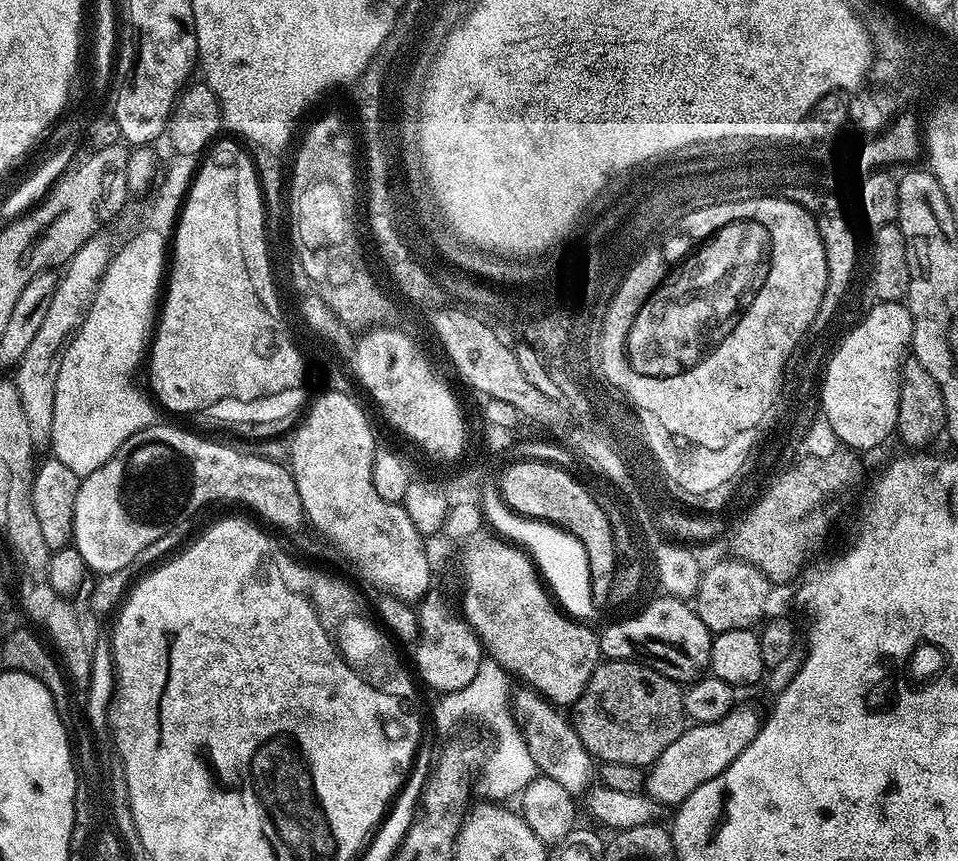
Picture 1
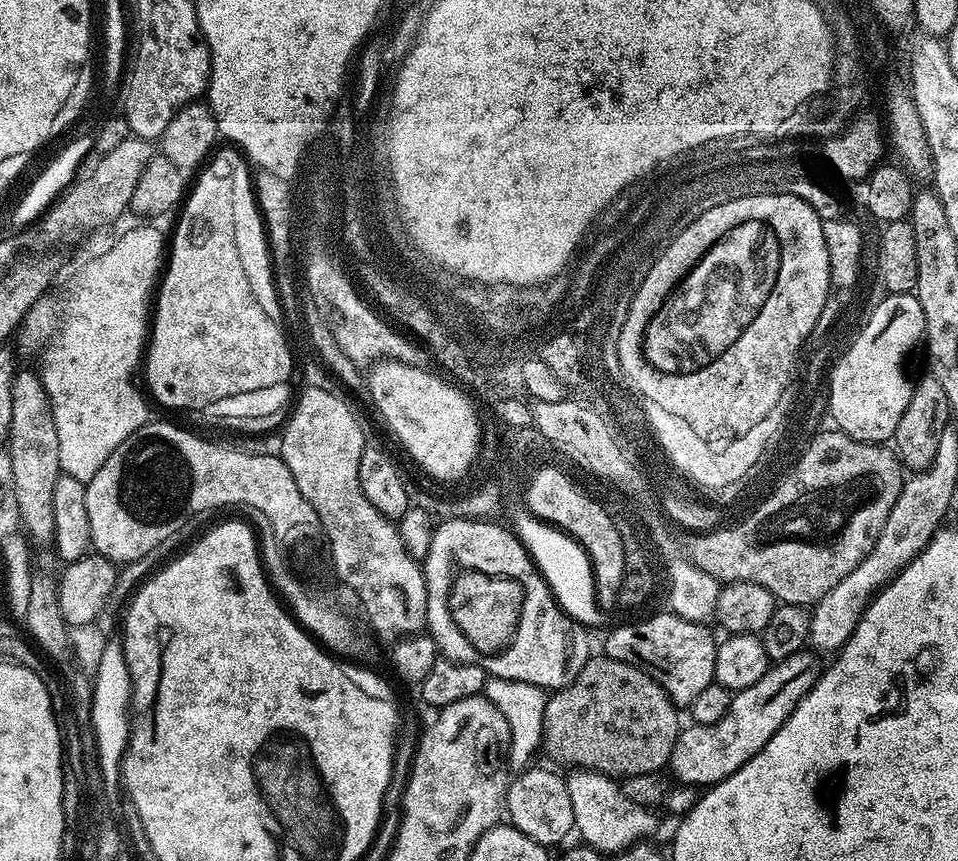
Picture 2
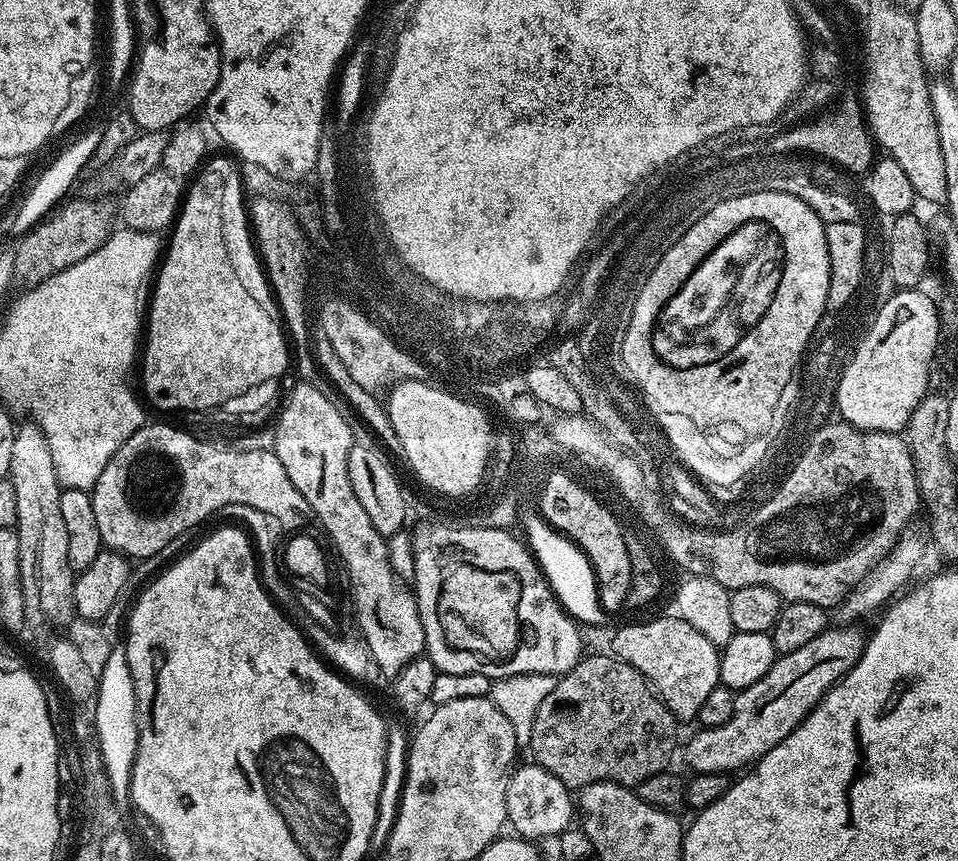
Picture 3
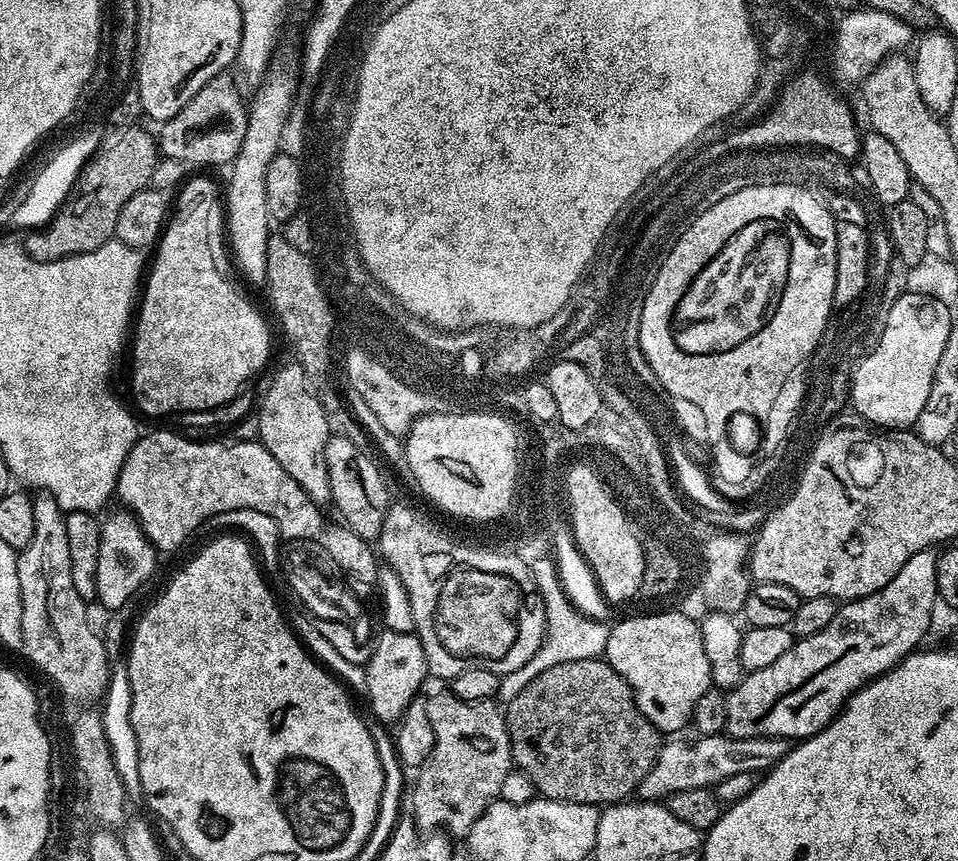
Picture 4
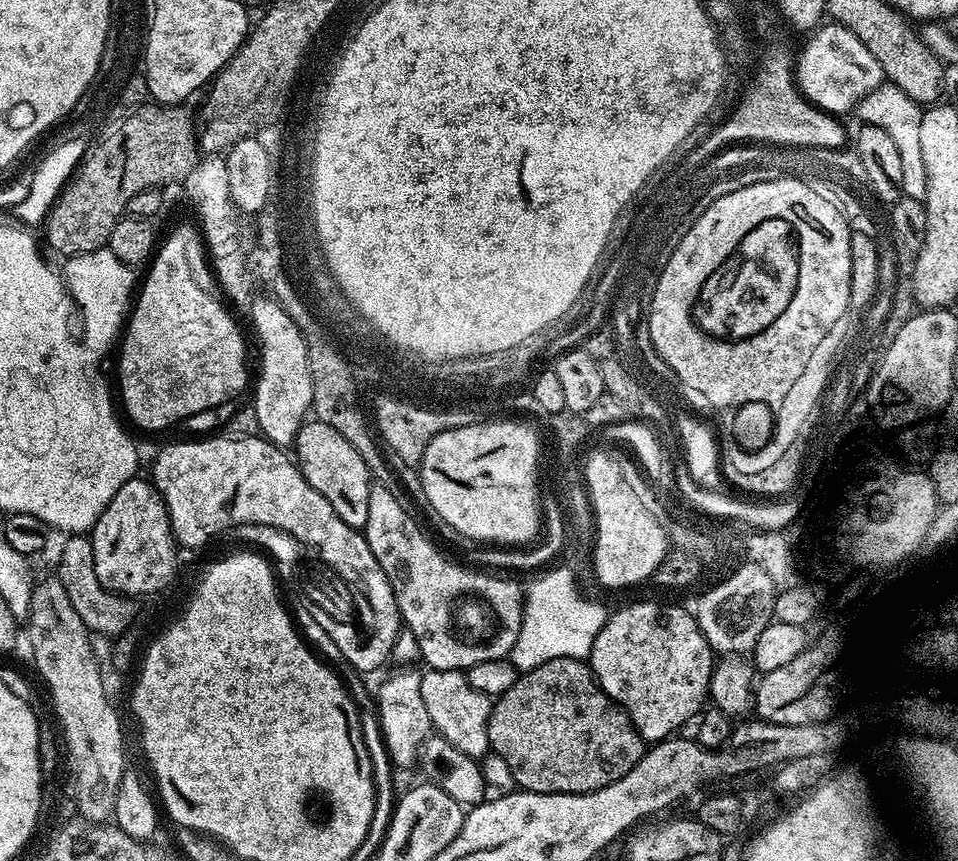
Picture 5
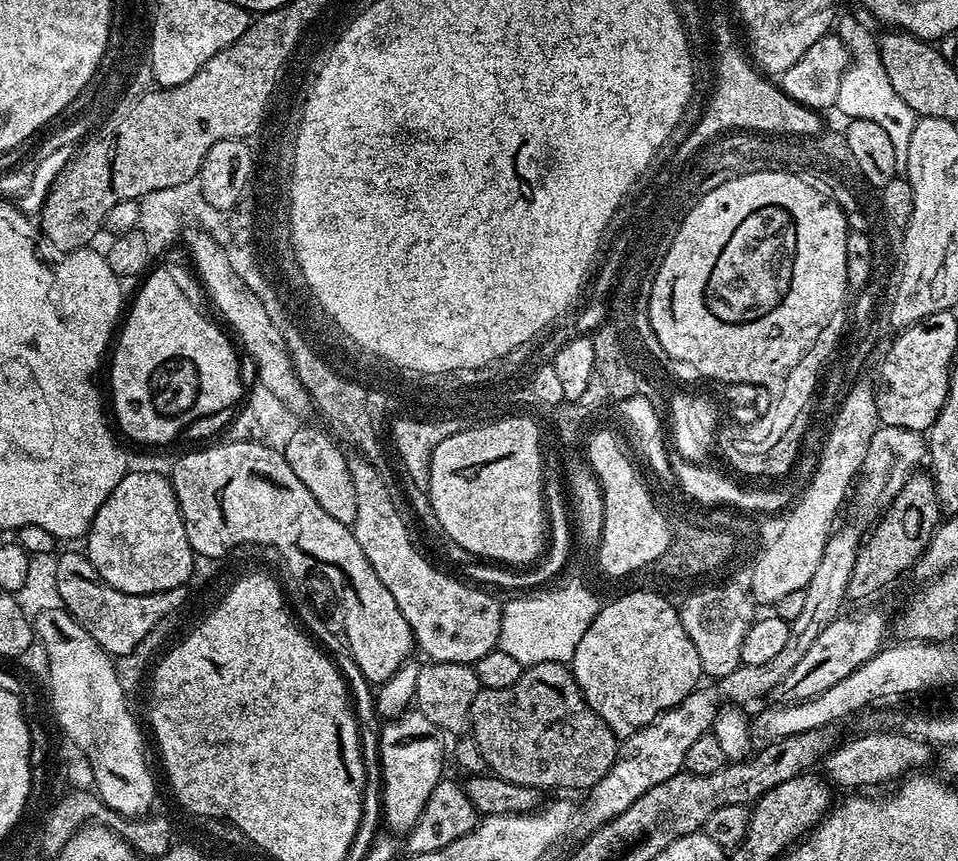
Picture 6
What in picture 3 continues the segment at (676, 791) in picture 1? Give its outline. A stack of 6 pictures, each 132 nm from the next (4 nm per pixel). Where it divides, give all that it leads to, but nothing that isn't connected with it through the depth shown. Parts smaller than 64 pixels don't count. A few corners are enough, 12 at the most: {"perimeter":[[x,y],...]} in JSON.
{"perimeter":[[832,626],[736,693],[684,748],[693,773],[747,769],[859,660]]}

